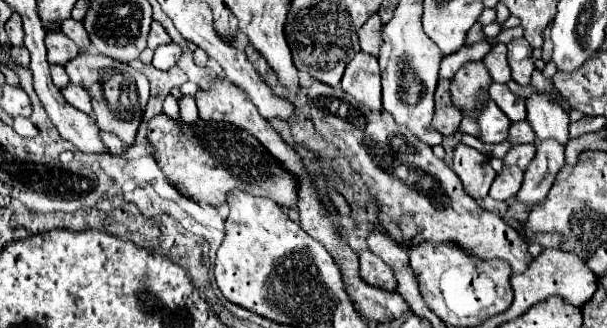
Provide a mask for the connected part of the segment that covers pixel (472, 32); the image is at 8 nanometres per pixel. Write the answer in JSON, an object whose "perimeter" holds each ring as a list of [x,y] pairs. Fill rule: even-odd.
{"perimeter":[[[475,23],[469,31],[467,31],[467,45],[473,45],[473,43],[479,43],[479,41],[485,41],[487,37],[483,35],[483,25],[481,23]]]}

